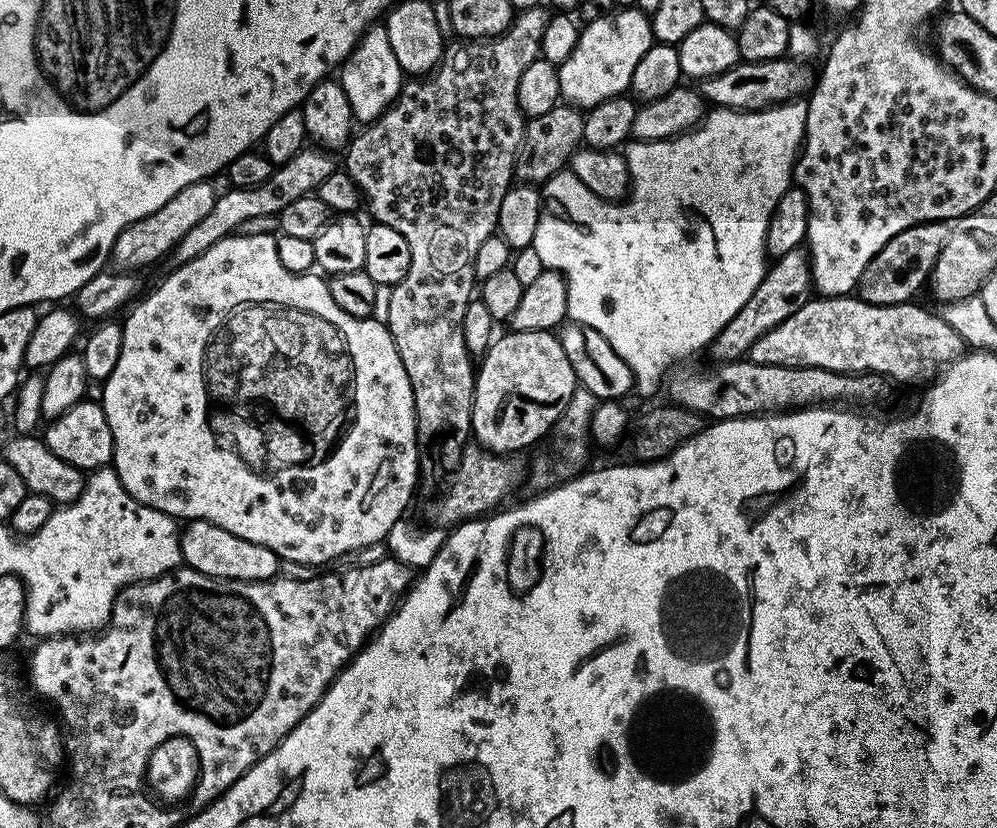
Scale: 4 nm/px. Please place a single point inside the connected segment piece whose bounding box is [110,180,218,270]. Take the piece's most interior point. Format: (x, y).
(150, 238)

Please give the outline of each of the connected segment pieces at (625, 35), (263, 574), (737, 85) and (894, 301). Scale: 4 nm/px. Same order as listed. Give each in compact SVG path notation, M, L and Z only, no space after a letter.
M635 6L601 14L596 21L585 23L574 50L570 50L570 58L558 66L561 97L569 104L587 110L606 102L606 98L625 95L631 89L634 70L638 62L642 62L642 54L646 54L653 43L649 13Z
M190 520L183 525L180 558L187 567L223 580L270 580L279 573L282 563L272 548L246 542L246 538L238 538L238 534L230 534L230 530L205 520Z
M796 58L743 61L720 76L699 81L698 91L709 105L734 108L738 112L758 112L761 108L787 104L790 100L803 97L813 87L814 72L804 64L807 63Z
M925 221L896 234L867 263L858 286L861 300L871 305L898 305L909 303L922 286L929 281L938 254L949 240L951 227L945 221Z

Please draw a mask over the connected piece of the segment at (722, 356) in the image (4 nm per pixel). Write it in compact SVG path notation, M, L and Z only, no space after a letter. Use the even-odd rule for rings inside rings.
M798 247L775 257L774 263L765 271L758 290L750 294L746 306L742 306L742 310L738 310L738 314L734 314L734 318L730 318L730 322L726 322L724 329L712 340L710 353L712 352L713 361L745 359L751 353L754 342L758 342L766 330L774 330L774 326L786 322L790 314L802 310L802 306L806 306L806 302L813 299L813 296L814 285L805 249Z

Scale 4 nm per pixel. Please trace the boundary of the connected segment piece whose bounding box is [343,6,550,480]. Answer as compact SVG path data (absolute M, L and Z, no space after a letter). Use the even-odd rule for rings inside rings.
M543 6L526 8L517 11L512 17L512 25L501 36L492 36L489 40L464 40L449 43L445 47L444 55L439 64L431 72L412 78L400 90L400 96L386 109L380 119L372 121L363 130L357 131L349 139L346 151L343 153L344 164L352 183L356 185L363 203L368 204L371 219L378 224L394 226L402 238L406 238L406 246L410 246L410 264L402 282L391 285L389 318L387 320L388 333L394 338L394 346L398 350L398 358L402 358L402 366L406 366L406 378L410 378L410 390L414 394L414 410L416 411L416 449L420 451L420 476L432 480L435 476L447 477L458 466L464 449L472 436L472 407L476 393L476 374L473 353L468 351L464 337L464 315L468 305L474 299L474 254L478 254L478 246L486 242L497 231L498 209L502 206L502 198L506 198L509 188L514 183L516 171L516 155L520 144L524 140L524 126L526 117L518 106L518 82L522 82L522 70L530 66L530 62L541 59L540 43L542 34L546 30L546 22L550 15L549 9Z

